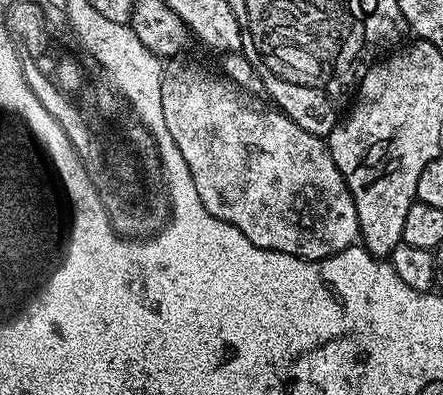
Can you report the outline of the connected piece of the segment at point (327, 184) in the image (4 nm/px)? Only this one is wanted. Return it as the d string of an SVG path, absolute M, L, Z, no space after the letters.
M173 57L164 64L159 93L163 96L163 117L167 124L167 130L171 132L171 138L175 141L175 145L179 145L179 153L183 153L183 157L187 161L185 167L191 169L189 182L195 185L195 190L199 193L197 199L203 201L203 209L207 209L207 213L214 215L221 223L235 225L235 229L239 229L239 233L243 233L243 237L247 237L247 241L268 251L287 253L300 259L326 259L332 255L338 255L343 249L354 246L359 239L359 217L355 213L355 201L347 189L347 181L343 181L343 173L339 173L339 169L331 157L326 140L322 136L307 133L307 129L295 125L295 121L288 119L282 111L277 110L276 106L270 105L268 102L260 103L262 100L258 96L244 91L240 85L226 79L224 74L217 72L216 75L215 72L208 71L203 64L185 58Z

